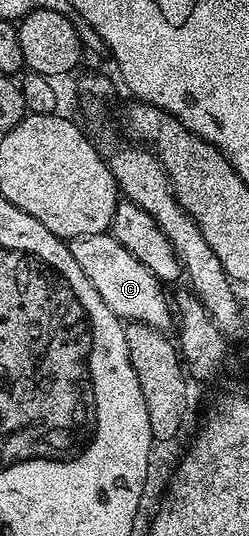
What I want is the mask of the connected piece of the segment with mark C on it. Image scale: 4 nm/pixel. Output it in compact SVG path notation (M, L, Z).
M103 233L101 235L82 235L78 239L71 239L68 243L72 257L76 257L76 265L84 269L84 277L92 281L92 289L100 293L104 305L112 309L112 313L123 321L146 323L149 327L159 329L169 328L172 323L172 303L165 295L164 285L120 241L116 241L113 235Z

